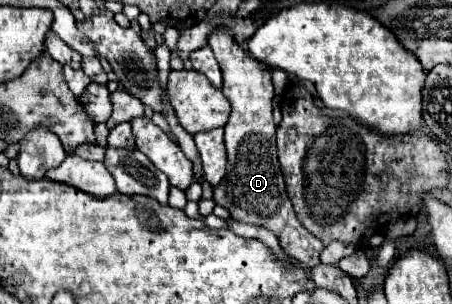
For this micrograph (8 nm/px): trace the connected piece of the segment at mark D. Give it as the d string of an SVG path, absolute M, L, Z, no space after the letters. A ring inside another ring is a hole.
M217 29L209 35L209 47L223 71L223 95L229 99L233 111L225 125L225 147L227 147L227 175L213 189L213 201L229 211L235 221L261 225L271 229L281 249L301 261L305 267L319 265L323 243L315 239L305 227L299 225L293 205L287 199L285 181L279 169L275 151L275 121L273 121L273 83L269 69L261 61L253 59L243 51L231 37L229 31Z

